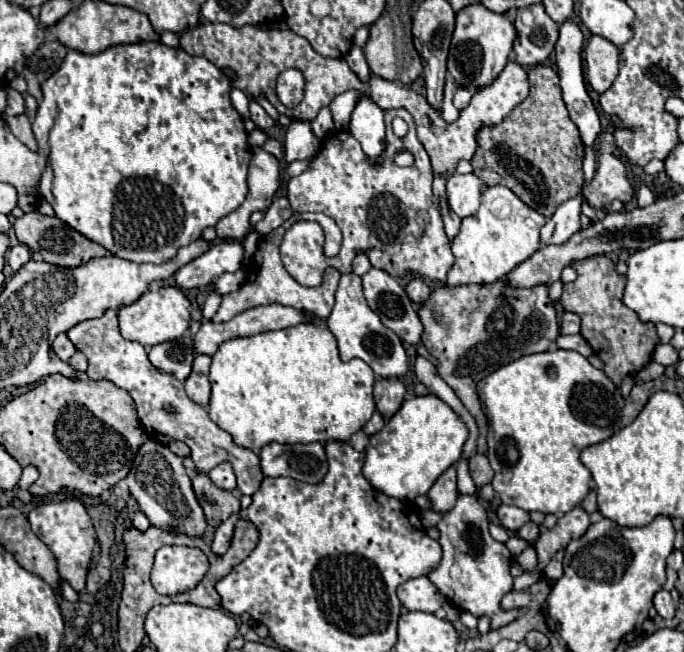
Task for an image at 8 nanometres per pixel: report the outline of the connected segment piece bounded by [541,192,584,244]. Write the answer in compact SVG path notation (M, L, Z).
M580 192L577 197L561 204L555 214L541 228L541 244L565 244L575 232L581 230L581 204L584 196Z

